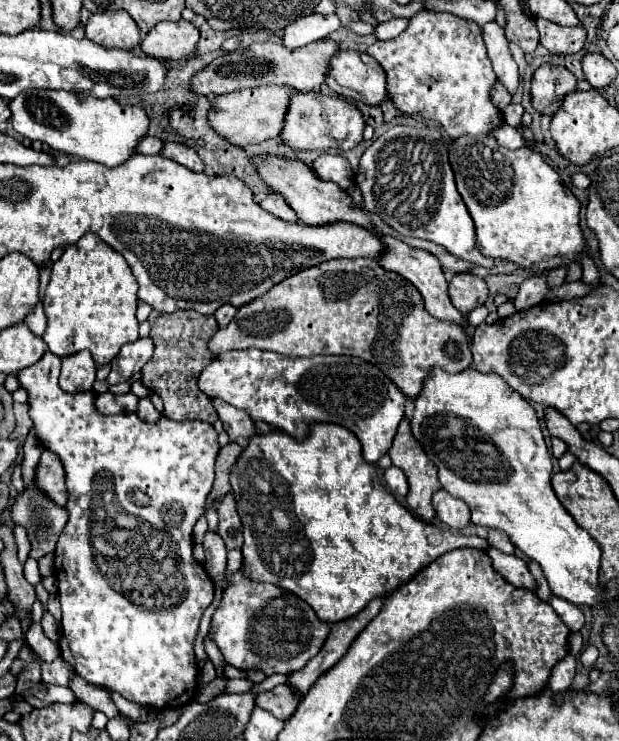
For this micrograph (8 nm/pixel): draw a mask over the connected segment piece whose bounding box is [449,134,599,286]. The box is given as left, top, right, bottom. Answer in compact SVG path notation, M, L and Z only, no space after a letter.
M483 134L483 138L457 138L449 150L449 160L455 172L457 190L475 222L477 246L485 256L511 260L527 270L551 270L561 264L569 264L571 260L579 260L583 264L583 282L591 286L599 284L599 270L593 260L579 254L585 250L585 240L579 228L581 204L573 192L565 192L559 174L541 158L539 152L525 146L517 150L503 150L495 142L493 134Z

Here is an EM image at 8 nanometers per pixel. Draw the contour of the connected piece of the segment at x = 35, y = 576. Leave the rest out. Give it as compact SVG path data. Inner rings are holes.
M27 558L27 562L25 562L25 578L27 578L27 582L29 584L39 584L41 581L41 574L39 574L39 566L37 566L37 562L33 560L33 558Z

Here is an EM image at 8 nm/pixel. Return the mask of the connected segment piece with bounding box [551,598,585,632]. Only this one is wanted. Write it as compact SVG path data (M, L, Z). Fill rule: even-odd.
M553 598L551 606L561 614L561 620L567 624L567 628L571 632L579 632L581 626L585 624L585 618L583 618L581 610L575 604L571 604L567 600L561 600L561 598Z

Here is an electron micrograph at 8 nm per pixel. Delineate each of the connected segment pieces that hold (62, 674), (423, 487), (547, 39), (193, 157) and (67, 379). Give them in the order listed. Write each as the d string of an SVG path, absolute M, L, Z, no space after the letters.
M59 656L51 663L43 662L41 664L41 682L45 684L55 684L55 686L67 686L73 676L71 666Z
M403 418L389 456L397 468L401 468L409 482L407 506L413 510L423 522L433 522L435 510L431 506L431 496L441 488L435 464L423 454L423 448L413 438L409 430L409 418Z
M535 20L535 24L541 34L541 44L553 54L573 54L585 44L583 26L559 26L547 20Z
M165 142L163 148L161 148L161 156L189 168L191 172L203 172L203 168L205 168L201 158L191 148L177 144L177 142Z
M89 350L75 353L71 358L63 358L59 386L71 394L83 392L83 390L93 390L95 370L97 370L97 364L93 362Z

